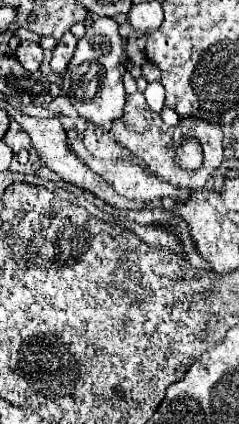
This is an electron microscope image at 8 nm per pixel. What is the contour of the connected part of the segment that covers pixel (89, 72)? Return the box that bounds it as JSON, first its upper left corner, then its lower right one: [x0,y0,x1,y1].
[62,17,126,125]

